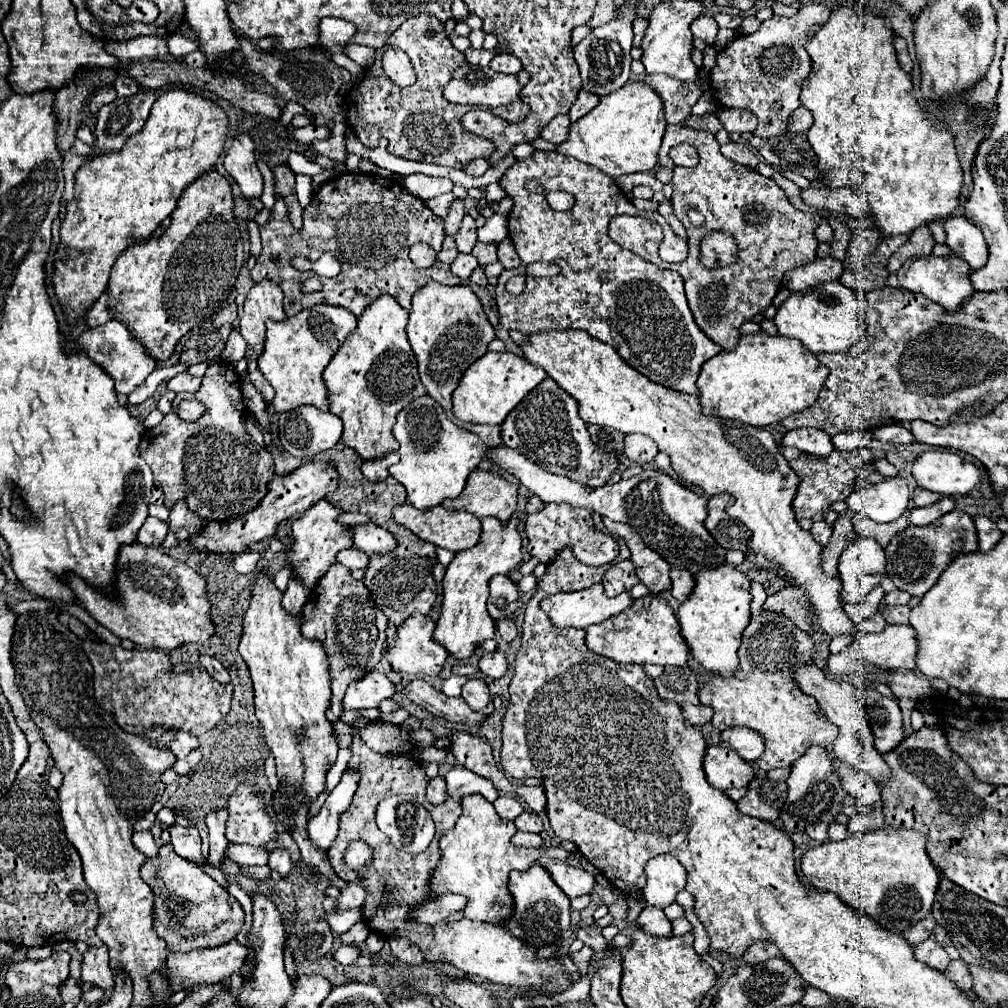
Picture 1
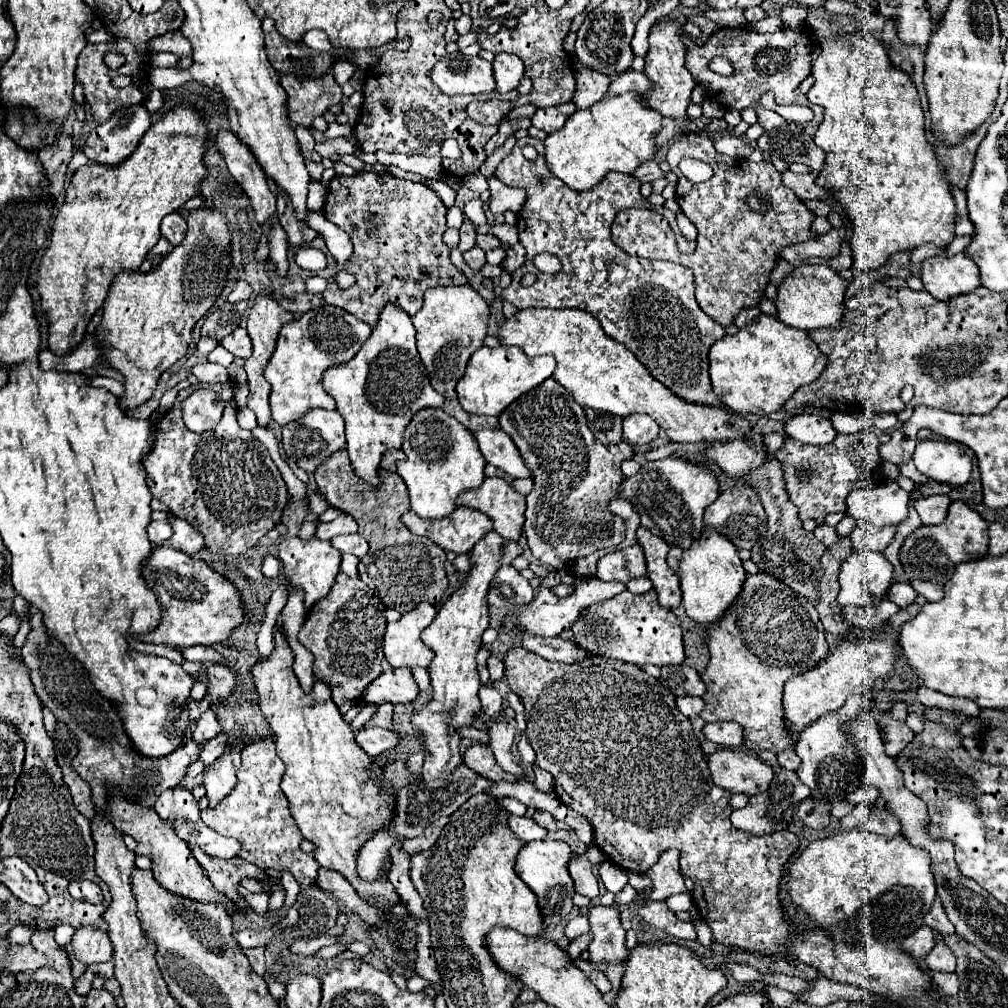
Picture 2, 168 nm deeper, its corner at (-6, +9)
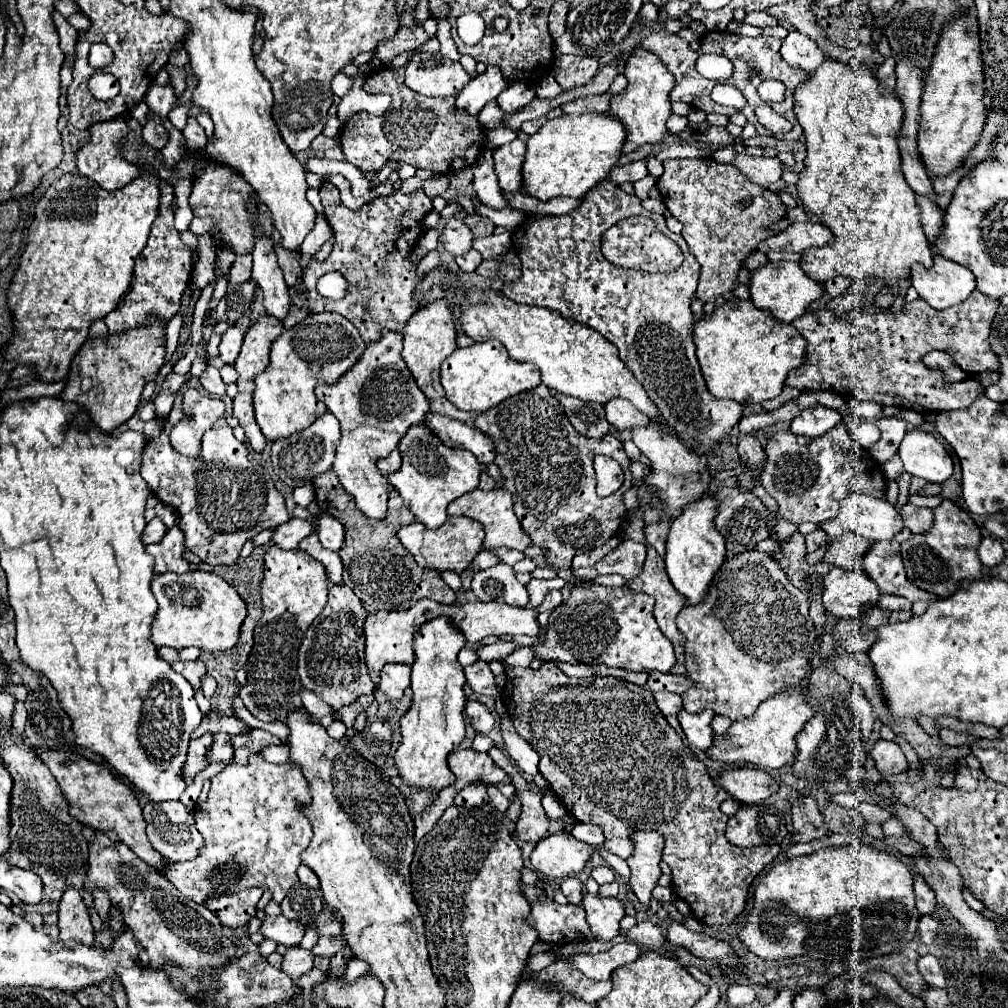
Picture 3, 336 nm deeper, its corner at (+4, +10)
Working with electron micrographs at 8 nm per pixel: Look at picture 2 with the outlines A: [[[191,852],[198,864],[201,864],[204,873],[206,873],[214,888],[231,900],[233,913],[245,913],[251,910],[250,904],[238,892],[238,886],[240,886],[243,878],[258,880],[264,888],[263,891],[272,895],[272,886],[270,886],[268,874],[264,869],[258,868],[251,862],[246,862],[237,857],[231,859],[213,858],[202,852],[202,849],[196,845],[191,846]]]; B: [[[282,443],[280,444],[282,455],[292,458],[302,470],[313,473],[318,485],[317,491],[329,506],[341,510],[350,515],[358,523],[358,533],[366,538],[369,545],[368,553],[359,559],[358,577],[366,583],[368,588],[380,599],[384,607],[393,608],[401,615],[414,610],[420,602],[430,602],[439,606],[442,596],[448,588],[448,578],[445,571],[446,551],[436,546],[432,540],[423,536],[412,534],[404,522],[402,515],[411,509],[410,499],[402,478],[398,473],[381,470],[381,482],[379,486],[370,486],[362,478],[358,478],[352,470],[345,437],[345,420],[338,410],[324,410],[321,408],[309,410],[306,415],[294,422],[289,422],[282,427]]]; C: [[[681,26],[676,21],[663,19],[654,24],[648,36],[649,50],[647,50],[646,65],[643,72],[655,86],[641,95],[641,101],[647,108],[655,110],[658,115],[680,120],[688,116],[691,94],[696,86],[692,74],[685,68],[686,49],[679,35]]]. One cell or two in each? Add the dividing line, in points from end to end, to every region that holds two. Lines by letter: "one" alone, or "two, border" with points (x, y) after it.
A: one
B: two, border (344, 448), (338, 449), (312, 472)
C: one

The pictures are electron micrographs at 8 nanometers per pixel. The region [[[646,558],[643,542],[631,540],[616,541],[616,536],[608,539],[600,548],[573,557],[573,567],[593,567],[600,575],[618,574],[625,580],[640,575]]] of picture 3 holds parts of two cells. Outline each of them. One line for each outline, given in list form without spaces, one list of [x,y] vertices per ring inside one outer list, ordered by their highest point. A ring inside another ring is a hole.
[[[616,536],[608,539],[604,545],[600,548],[594,548],[587,553],[579,553],[573,557],[573,567],[577,568],[588,568],[593,567],[596,562],[602,560],[607,553],[610,553],[616,546],[620,544],[621,541],[616,541]]]
[[[621,540],[610,553],[594,564],[600,575],[618,574],[625,580],[640,575],[646,558],[646,546],[643,542]]]

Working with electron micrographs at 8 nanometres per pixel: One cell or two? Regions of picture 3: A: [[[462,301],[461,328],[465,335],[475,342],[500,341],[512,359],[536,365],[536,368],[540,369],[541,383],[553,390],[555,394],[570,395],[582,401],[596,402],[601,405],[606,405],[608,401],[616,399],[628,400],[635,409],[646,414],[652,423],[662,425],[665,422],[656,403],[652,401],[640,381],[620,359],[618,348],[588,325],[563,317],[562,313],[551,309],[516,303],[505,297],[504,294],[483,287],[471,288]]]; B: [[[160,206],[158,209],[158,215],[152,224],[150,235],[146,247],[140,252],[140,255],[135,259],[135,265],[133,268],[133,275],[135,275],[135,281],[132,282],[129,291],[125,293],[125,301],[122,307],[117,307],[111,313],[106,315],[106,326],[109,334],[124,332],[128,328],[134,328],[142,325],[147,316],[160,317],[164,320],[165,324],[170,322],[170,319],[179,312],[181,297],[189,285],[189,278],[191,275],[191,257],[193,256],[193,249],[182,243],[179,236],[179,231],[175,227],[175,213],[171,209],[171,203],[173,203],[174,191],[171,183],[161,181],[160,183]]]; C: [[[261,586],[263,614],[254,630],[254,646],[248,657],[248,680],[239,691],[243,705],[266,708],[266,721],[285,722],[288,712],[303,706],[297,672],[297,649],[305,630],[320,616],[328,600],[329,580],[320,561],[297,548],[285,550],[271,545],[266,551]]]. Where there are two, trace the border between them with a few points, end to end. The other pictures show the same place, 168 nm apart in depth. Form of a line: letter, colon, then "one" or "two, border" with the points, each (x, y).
A: one
B: one
C: one

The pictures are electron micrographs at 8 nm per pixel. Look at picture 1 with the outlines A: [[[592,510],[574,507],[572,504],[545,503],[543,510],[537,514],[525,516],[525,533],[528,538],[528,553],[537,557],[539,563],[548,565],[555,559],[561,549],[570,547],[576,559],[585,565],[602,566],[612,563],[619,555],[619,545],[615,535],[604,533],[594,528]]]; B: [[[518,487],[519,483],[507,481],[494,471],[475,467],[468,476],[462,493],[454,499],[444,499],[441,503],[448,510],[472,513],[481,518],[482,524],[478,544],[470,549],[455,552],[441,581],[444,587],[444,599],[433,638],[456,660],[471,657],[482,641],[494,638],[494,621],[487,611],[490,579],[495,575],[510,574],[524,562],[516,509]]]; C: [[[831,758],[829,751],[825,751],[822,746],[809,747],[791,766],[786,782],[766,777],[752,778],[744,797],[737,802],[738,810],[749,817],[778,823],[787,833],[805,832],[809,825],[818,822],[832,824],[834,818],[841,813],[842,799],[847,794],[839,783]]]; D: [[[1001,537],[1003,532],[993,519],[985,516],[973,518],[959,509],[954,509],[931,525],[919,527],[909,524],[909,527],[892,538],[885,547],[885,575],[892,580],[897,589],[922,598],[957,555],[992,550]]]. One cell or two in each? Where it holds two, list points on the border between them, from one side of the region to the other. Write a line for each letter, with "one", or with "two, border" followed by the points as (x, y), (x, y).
A: one
B: two, border (516, 513), (513, 513), (505, 521), (500, 521), (495, 516), (489, 515), (481, 518)
C: two, border (786, 782), (786, 797), (785, 802), (778, 811), (778, 822)
D: two, border (974, 518), (977, 547), (979, 549)

